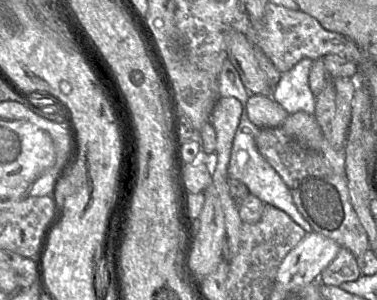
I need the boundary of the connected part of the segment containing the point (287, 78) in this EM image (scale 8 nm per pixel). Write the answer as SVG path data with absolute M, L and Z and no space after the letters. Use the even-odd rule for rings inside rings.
M310 58L300 60L292 69L281 74L279 83L272 90L271 97L289 115L299 111L315 114L316 98L309 85L313 62Z

